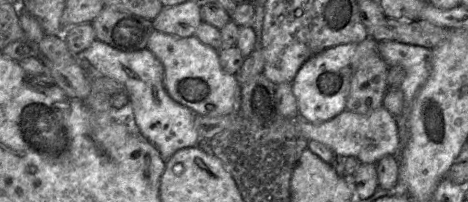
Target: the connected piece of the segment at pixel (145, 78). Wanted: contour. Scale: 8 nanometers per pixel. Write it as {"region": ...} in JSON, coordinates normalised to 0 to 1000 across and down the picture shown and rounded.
{"region":[[[205,193],[167,277],[188,302],[212,371],[267,421],[297,658],[338,738],[350,792],[385,738],[423,713],[427,683],[417,629],[421,564],[361,475],[348,411],[348,317],[318,243],[265,257]]]}

